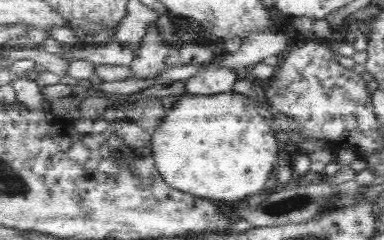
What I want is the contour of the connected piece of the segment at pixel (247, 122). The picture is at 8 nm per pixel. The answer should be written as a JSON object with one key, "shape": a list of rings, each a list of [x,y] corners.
{"shape":[[[224,93],[214,96],[192,96],[183,95],[182,98],[173,106],[172,110],[166,115],[162,124],[151,135],[152,143],[152,160],[158,174],[172,188],[179,191],[190,193],[191,195],[199,196],[202,199],[210,200],[225,200],[226,202],[236,202],[236,200],[245,200],[247,196],[262,192],[266,182],[270,180],[270,176],[274,176],[277,168],[285,161],[280,159],[280,146],[278,139],[274,136],[273,130],[264,121],[263,116],[258,113],[258,106],[254,100],[249,100],[244,96],[236,93]]]}

